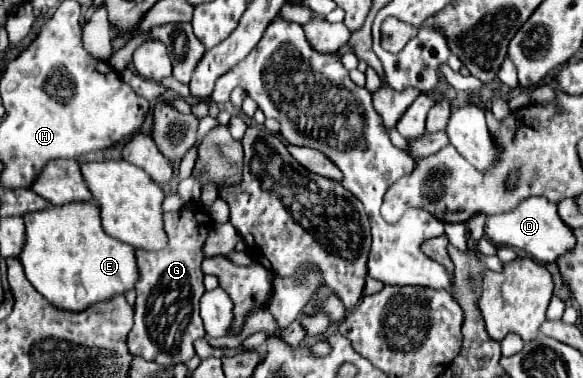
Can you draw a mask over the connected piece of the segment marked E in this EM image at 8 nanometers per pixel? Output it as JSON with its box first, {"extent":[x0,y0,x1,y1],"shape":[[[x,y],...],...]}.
{"extent":[19,201,139,311],"shape":[[[73,201],[59,207],[49,205],[49,209],[23,215],[23,223],[25,223],[25,243],[19,261],[25,267],[29,283],[55,307],[81,311],[87,305],[93,305],[95,301],[109,299],[117,293],[125,293],[135,287],[139,273],[133,257],[135,255],[133,247],[103,233],[99,221],[99,207],[93,201]]]}

